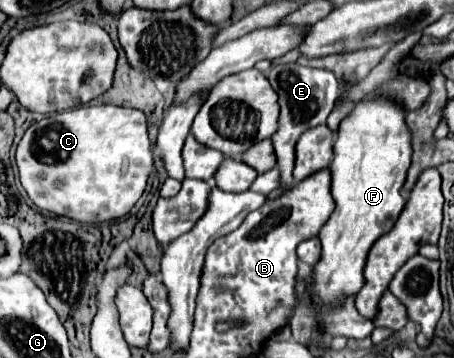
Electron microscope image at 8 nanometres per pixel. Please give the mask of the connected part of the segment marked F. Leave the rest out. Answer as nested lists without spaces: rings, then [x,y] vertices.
[[[379,94],[377,98],[361,100],[355,104],[355,108],[349,112],[347,118],[341,120],[337,130],[337,142],[335,142],[335,158],[331,162],[331,196],[335,200],[335,210],[327,224],[319,232],[319,240],[323,244],[321,262],[313,268],[315,284],[311,288],[313,296],[317,296],[319,308],[323,304],[339,304],[345,296],[357,294],[363,286],[363,266],[367,260],[367,254],[373,246],[373,242],[387,234],[395,220],[399,218],[405,200],[401,196],[401,188],[405,184],[407,170],[411,166],[411,130],[405,122],[405,108],[385,94]]]

